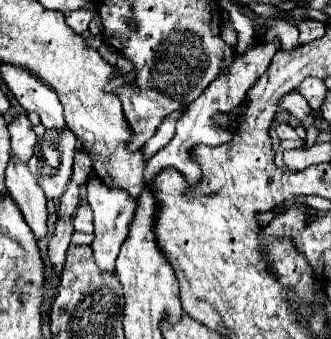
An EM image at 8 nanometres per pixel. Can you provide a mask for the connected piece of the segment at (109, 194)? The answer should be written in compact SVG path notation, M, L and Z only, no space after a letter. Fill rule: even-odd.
M95 176L87 182L87 200L89 200L89 206L93 208L93 214L95 214L95 240L91 244L93 258L103 272L113 274L115 272L115 258L119 254L121 244L125 242L125 238L129 234L129 224L133 220L137 206L125 190L109 188L103 182L99 182L99 178L95 178Z

